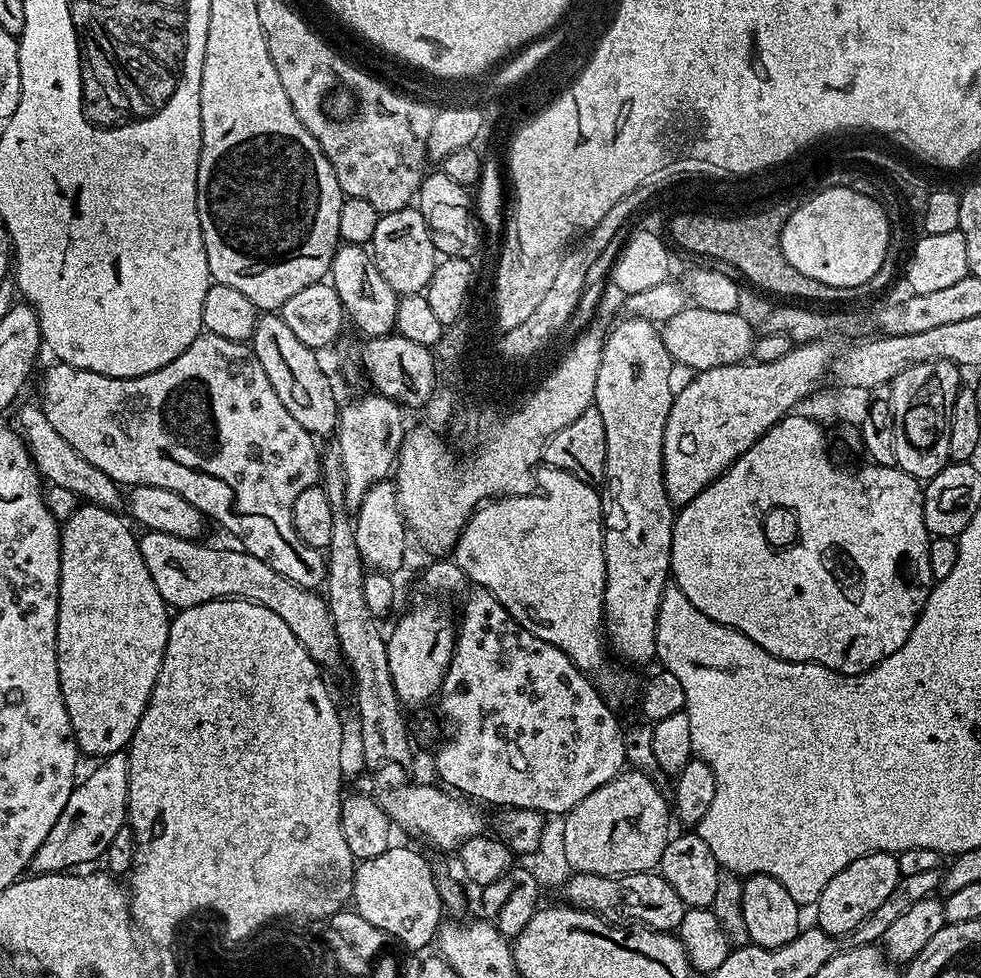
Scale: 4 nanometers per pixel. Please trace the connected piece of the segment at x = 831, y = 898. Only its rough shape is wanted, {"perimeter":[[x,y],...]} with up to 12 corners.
{"perimeter":[[871,852],[838,870],[815,923],[847,937],[890,897],[896,856]]}

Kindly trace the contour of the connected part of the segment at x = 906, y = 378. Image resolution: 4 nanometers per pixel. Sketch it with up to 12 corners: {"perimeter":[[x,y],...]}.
{"perimeter":[[948,360],[891,382],[895,467],[921,482],[950,462],[962,387]]}

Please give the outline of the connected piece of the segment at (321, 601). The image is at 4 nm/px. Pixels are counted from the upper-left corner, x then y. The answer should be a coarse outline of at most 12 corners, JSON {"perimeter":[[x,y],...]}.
{"perimeter":[[145,531],[140,553],[165,604],[252,600],[310,658],[341,663],[319,591],[236,546]]}

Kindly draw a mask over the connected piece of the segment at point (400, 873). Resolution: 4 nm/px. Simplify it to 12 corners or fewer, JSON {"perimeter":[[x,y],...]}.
{"perimeter":[[387,848],[355,865],[351,903],[405,949],[440,931],[427,858]]}

